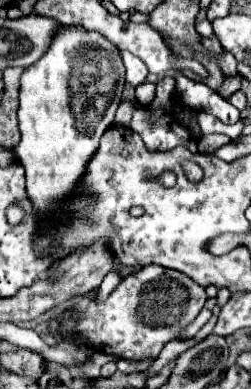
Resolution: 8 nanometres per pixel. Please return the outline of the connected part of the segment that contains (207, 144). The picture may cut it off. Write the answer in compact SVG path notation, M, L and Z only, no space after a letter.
M208 134L208 136L202 136L198 140L198 150L212 154L216 148L220 148L220 146L224 146L228 142L230 142L230 138L224 136L224 134Z

